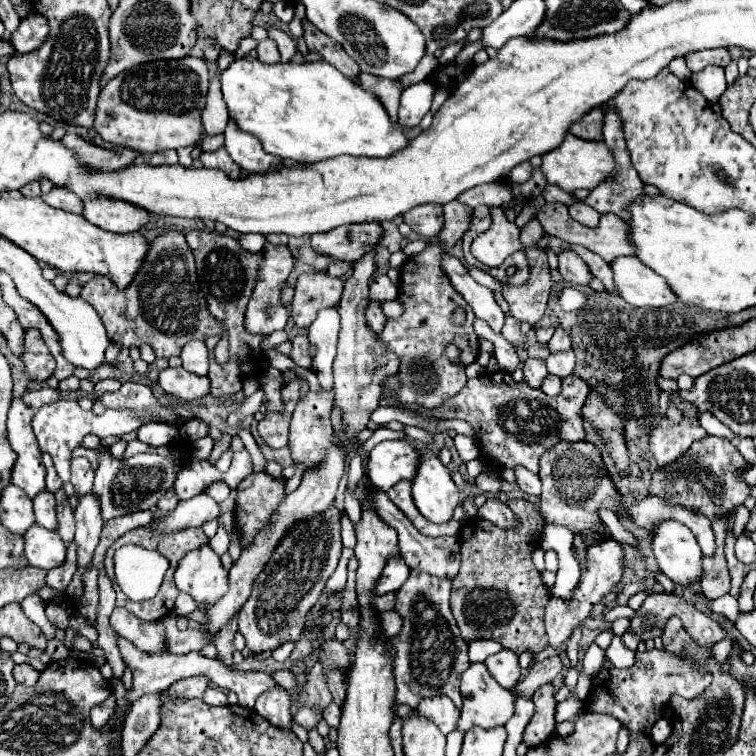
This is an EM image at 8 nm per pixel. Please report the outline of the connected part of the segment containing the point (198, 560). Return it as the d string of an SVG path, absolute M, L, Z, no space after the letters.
M209 545L187 553L177 571L175 585L181 593L187 593L195 599L197 605L215 605L227 589L227 569L221 559L211 551Z

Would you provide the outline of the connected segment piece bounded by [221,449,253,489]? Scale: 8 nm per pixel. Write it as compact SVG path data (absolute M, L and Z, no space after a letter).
M243 449L239 453L233 455L233 461L231 461L231 469L227 473L221 473L221 483L229 485L231 489L237 489L237 485L251 473L251 457L249 453Z

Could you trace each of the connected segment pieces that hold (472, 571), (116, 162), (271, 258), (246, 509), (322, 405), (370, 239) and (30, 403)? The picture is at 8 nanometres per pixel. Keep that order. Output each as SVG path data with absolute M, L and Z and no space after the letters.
M512 499L508 506L519 519L517 529L499 529L483 519L475 519L463 527L463 561L459 575L453 579L451 611L467 643L493 639L517 655L523 651L539 653L549 645L543 627L543 609L551 593L531 561L531 551L539 545L543 521L541 513L529 501Z
M67 133L61 141L65 143L65 147L69 145L69 149L73 149L77 153L77 157L91 169L117 171L117 169L123 169L123 167L135 163L141 157L141 153L137 153L133 149L119 149L119 151L103 149L91 141L85 141L83 137L79 137L75 133Z
M265 243L261 255L265 257L265 261L261 263L261 273L257 275L257 285L253 289L253 295L251 295L247 311L245 311L245 327L249 329L249 333L269 335L273 331L285 329L285 325L287 325L287 309L281 303L281 285L291 275L295 261L293 261L293 253L289 247L273 245L273 243Z
M251 473L237 489L237 527L243 547L249 545L257 531L261 531L277 505L285 499L285 479L275 481L267 473Z
M309 391L305 399L301 399L293 411L291 427L289 427L289 449L295 465L303 465L305 471L309 471L309 465L315 465L321 461L321 453L329 449L329 441L333 439L333 427L331 427L331 405L333 405L333 393L331 391Z
M379 223L343 225L327 233L311 235L311 245L321 255L331 255L345 261L359 261L369 249L383 241Z
M43 387L39 391L25 393L21 399L13 399L11 409L9 409L9 419L7 419L9 443L11 443L11 449L19 455L19 459L13 467L13 473L11 473L11 483L17 485L19 489L23 489L29 499L33 499L33 497L37 497L37 493L45 491L45 465L41 461L41 451L39 451L39 445L37 445L35 433L31 429L31 419L33 419L33 413L37 413L37 409L41 409L41 405L55 403L57 399L59 399L57 389Z

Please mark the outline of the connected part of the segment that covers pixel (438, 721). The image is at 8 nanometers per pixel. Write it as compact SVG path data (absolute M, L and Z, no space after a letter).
M439 695L439 697L429 697L425 701L419 703L417 711L421 715L425 715L427 719L433 719L433 723L441 729L441 733L449 735L451 731L457 729L457 721L461 717L461 711L453 705L453 701L445 695Z

